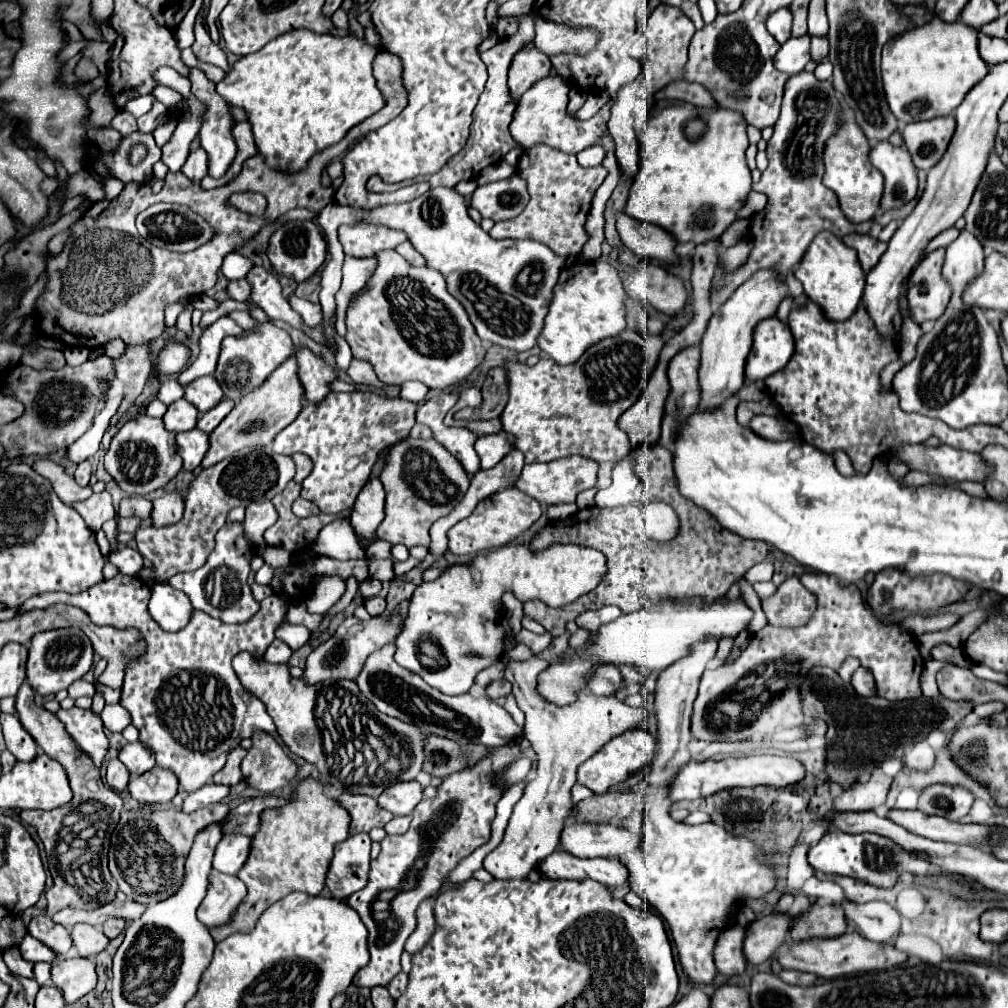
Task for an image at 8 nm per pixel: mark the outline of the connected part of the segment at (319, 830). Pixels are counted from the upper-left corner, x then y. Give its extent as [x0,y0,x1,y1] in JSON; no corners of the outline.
[211,778,349,942]

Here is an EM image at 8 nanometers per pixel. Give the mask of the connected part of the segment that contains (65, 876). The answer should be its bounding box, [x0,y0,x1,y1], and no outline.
[17,682,123,916]

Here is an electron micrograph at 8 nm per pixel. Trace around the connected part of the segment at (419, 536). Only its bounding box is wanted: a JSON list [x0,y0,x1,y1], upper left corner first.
[377,438,471,548]

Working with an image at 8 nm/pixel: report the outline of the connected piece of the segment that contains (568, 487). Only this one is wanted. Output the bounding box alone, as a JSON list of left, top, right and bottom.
[515,456,599,504]

